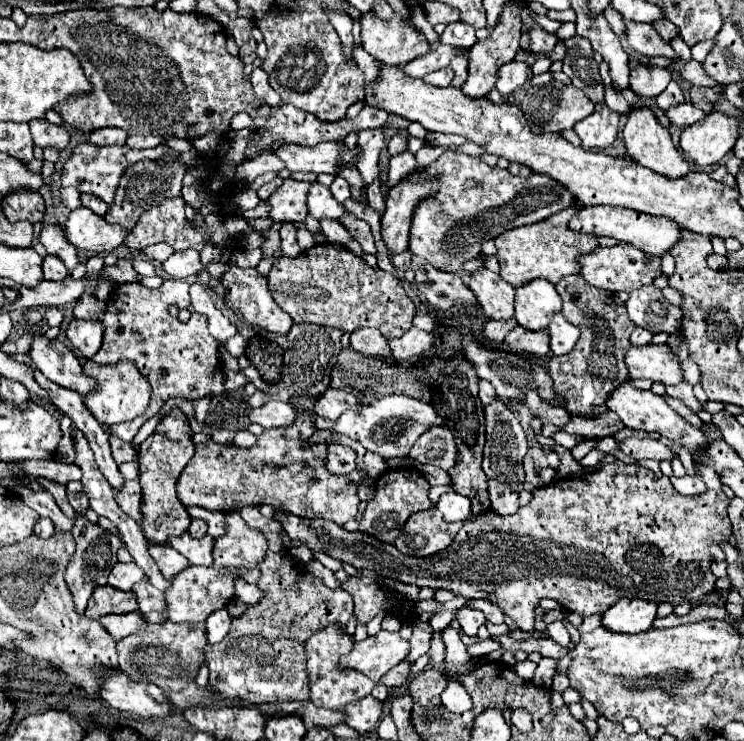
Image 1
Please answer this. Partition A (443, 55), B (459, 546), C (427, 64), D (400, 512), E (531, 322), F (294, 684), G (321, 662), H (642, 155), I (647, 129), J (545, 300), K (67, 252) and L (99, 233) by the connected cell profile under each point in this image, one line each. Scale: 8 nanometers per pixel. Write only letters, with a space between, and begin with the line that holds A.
A C
B
D
E J
F
G
H I
K
L

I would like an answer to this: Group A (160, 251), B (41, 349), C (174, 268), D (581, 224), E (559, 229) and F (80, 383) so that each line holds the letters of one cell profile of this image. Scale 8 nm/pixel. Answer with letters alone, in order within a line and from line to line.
A
B F
C
D
E

